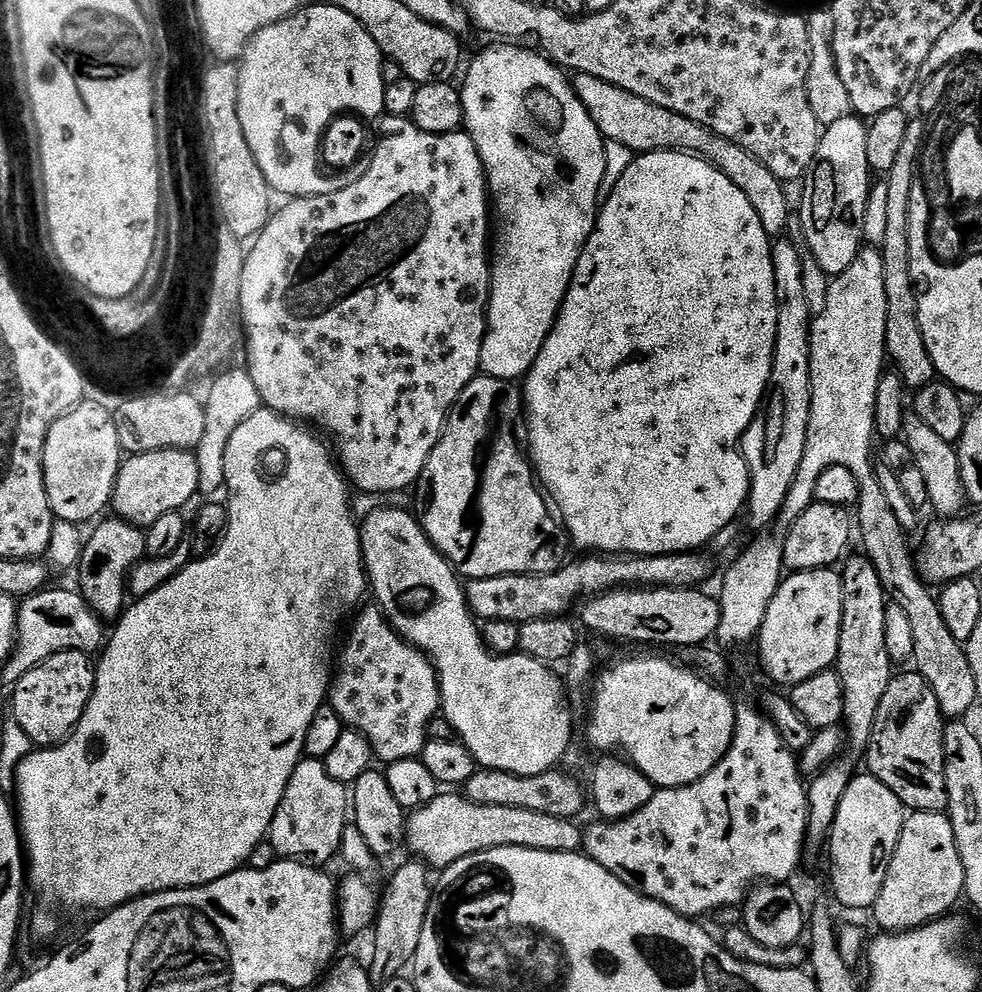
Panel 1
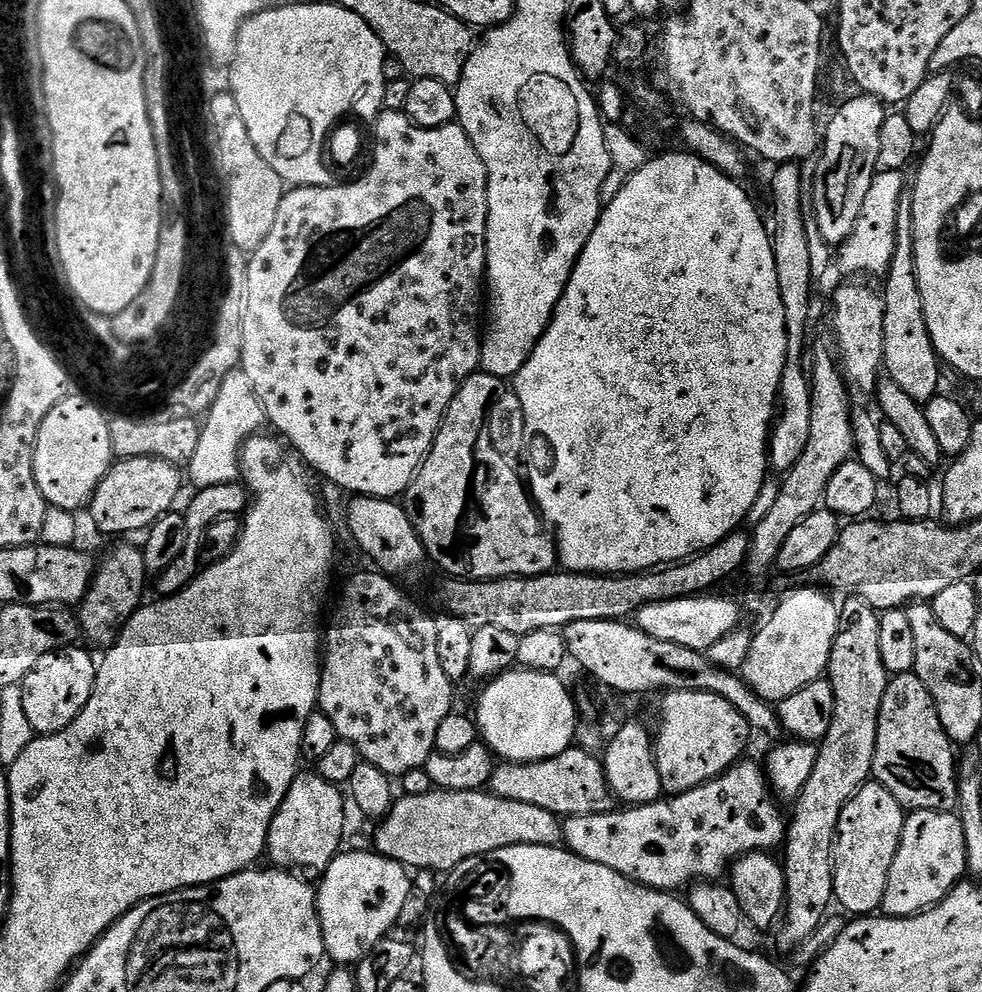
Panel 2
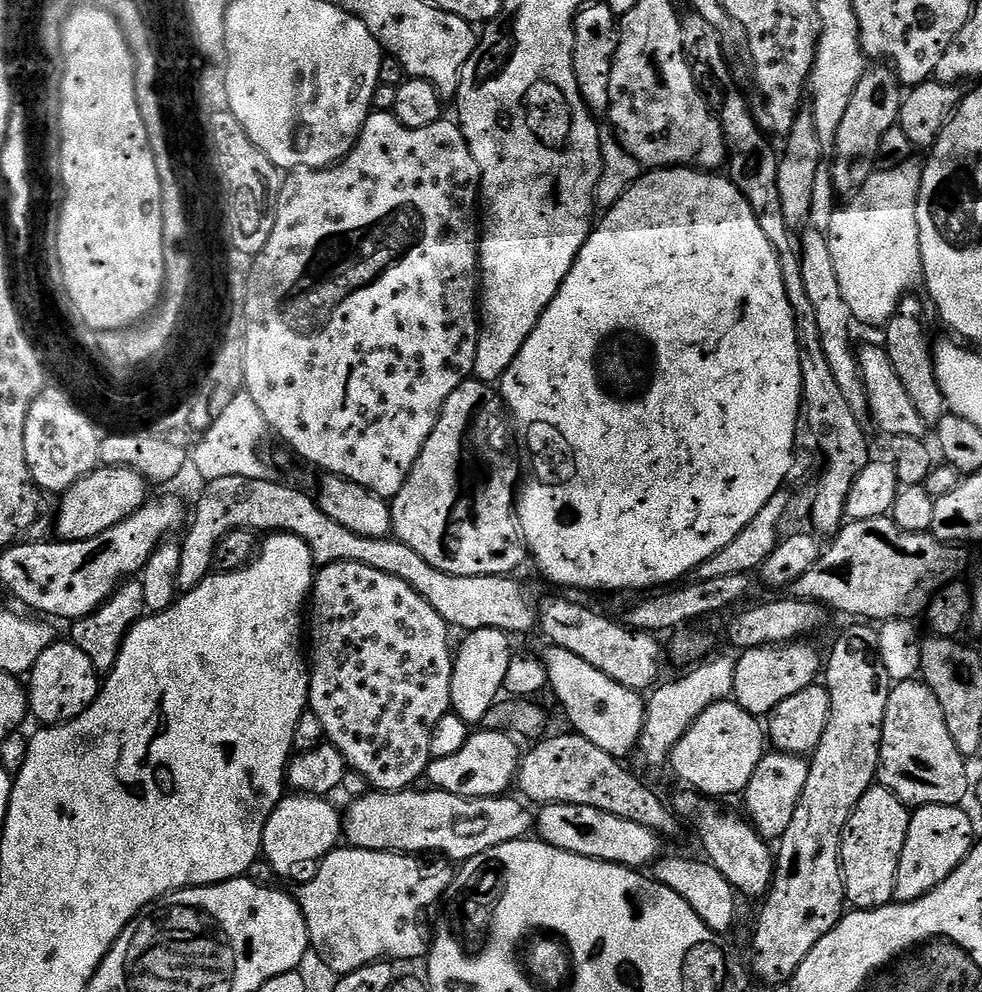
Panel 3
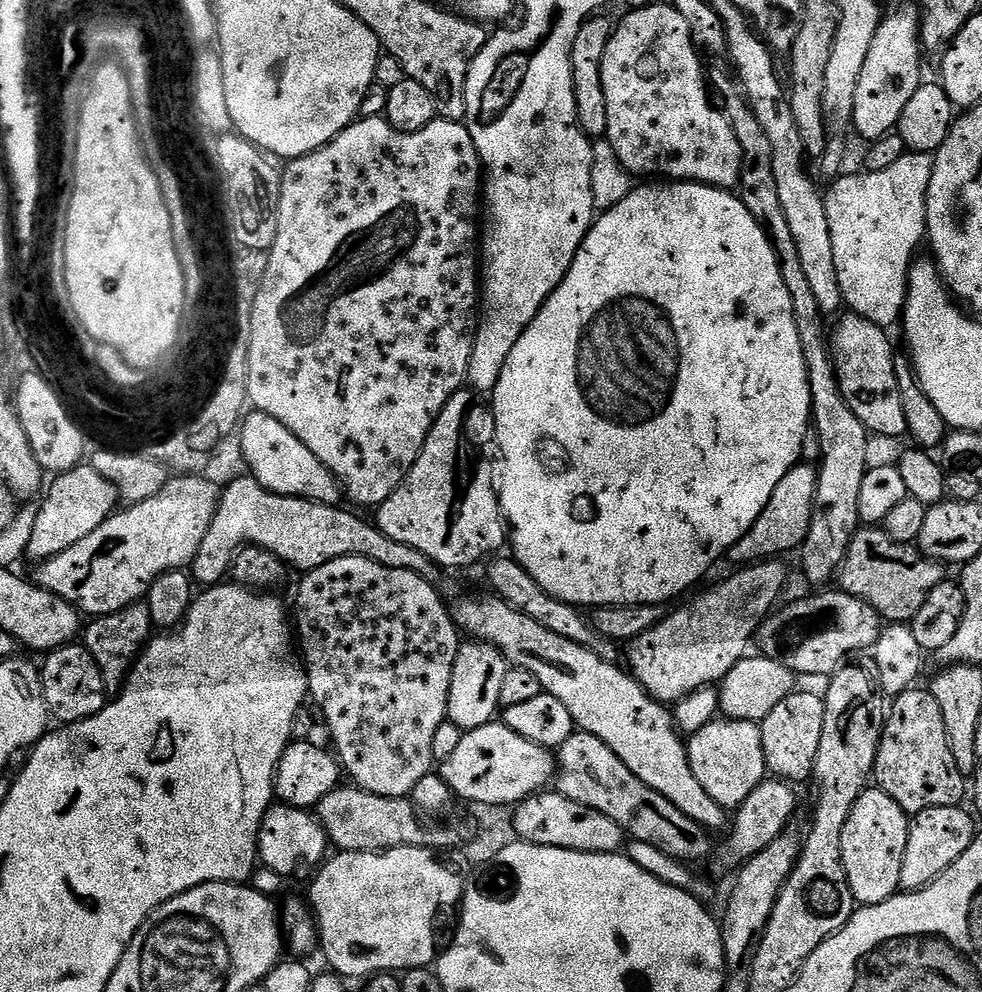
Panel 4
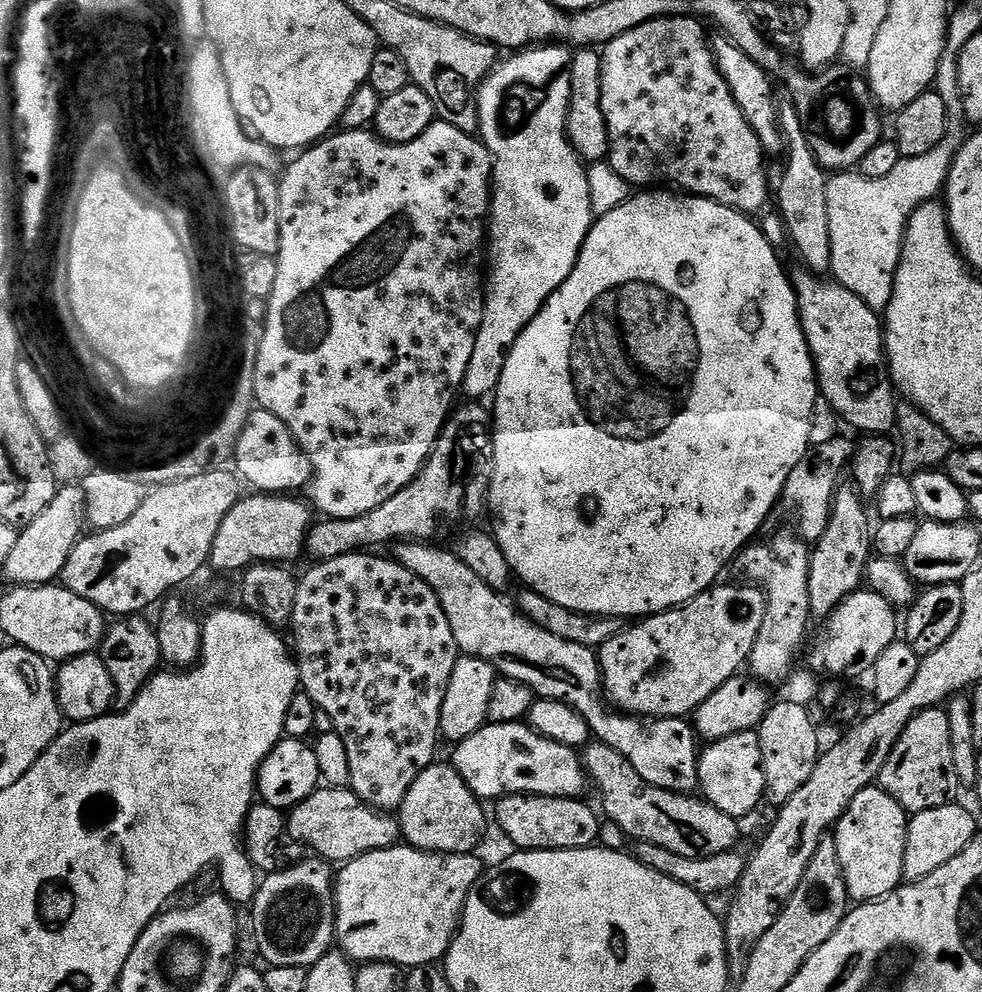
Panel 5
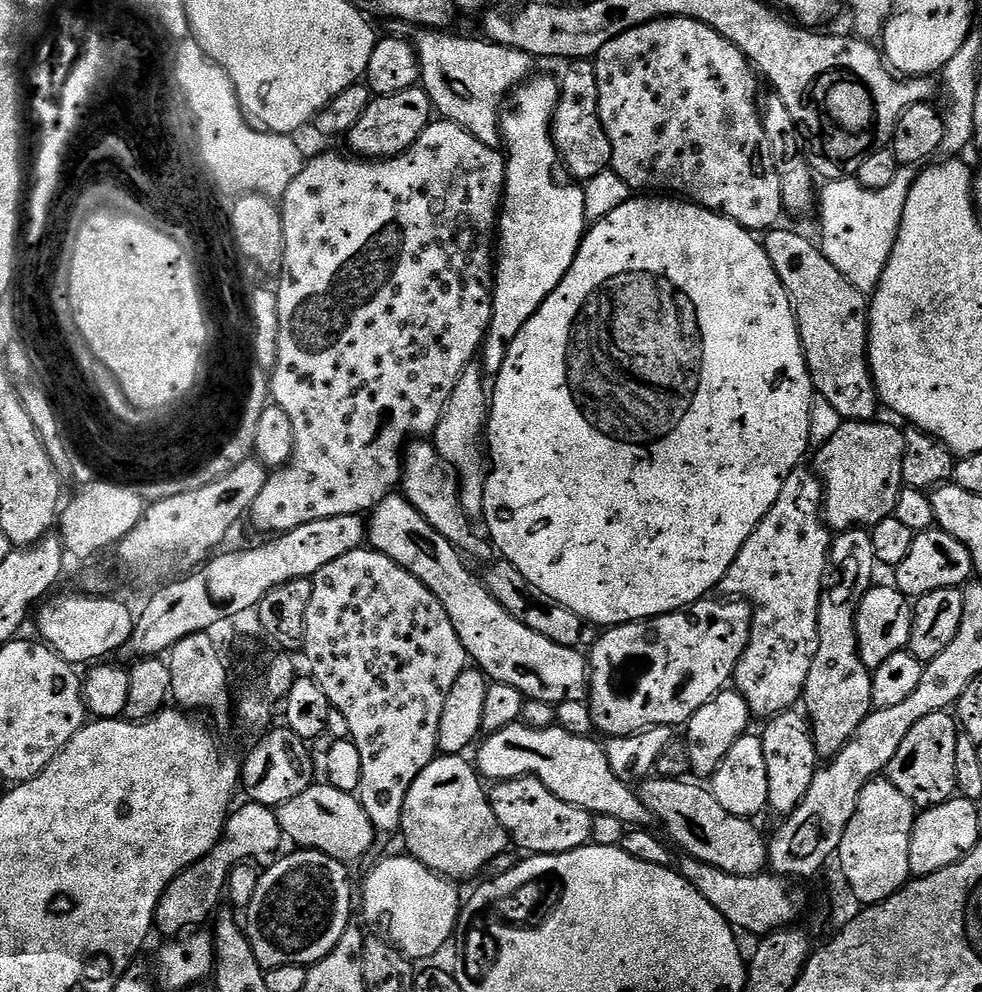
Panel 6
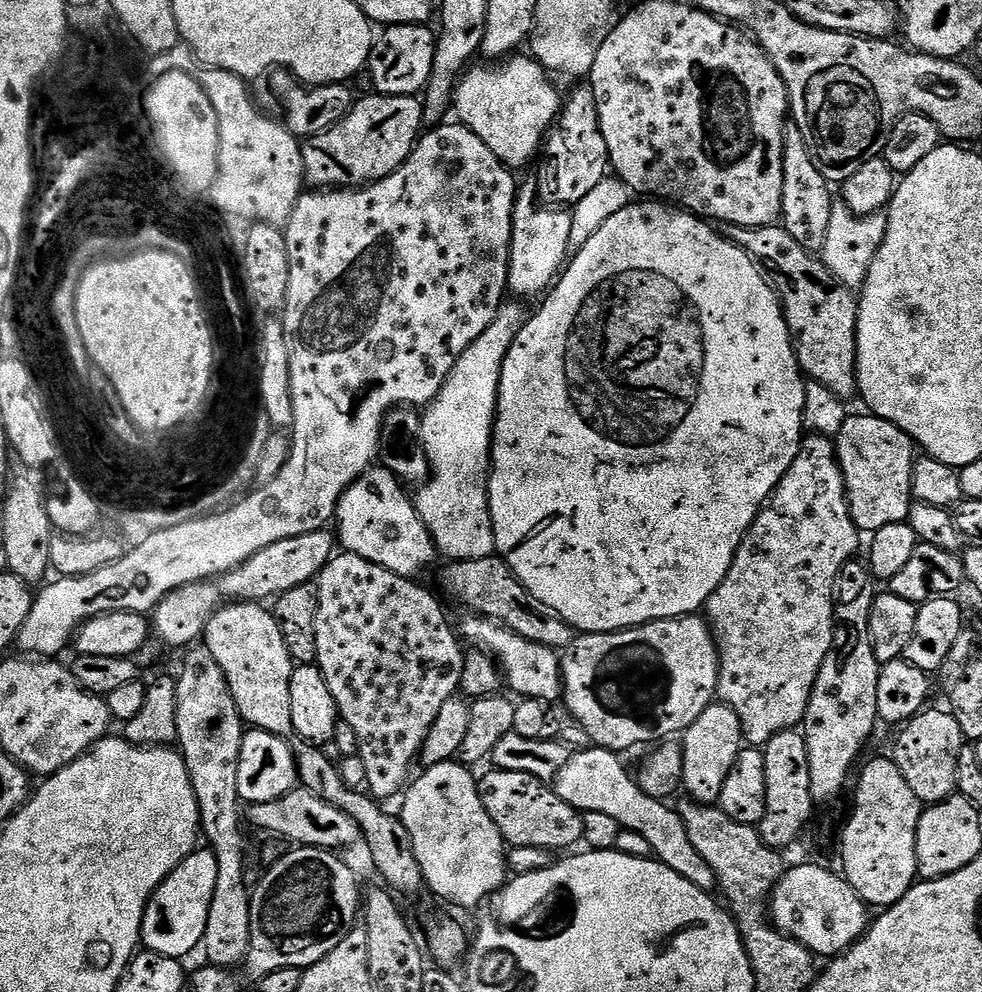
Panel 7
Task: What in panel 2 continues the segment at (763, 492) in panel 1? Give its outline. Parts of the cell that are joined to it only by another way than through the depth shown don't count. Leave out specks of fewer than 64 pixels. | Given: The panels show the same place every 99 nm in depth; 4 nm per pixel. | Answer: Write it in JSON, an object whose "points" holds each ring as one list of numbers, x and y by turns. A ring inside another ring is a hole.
{"points":[[781,164,775,169,772,176,772,220,770,216,770,235,774,250,774,266,778,270,778,290,782,294,782,306,786,310,786,342,788,343,788,364,782,370,780,383,780,399,778,411,774,417,772,431,768,442,768,459,771,467,788,473,802,456,802,452,810,442,810,422,812,421,812,386,809,373,800,364,796,364,804,356,804,343,808,340,808,323,812,320,812,285,810,249,806,240,806,227,802,216,802,184,801,165]]}

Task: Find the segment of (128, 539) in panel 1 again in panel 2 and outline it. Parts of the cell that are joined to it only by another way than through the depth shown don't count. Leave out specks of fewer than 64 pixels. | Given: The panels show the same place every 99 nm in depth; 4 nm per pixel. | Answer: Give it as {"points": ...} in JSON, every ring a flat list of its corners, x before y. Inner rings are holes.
{"points":[[116,542,104,556,104,561,95,565,92,585,78,605,80,634,93,649,107,650,114,646,120,631,128,619,145,603,144,583,149,583,150,574,146,570,143,551,128,542]]}

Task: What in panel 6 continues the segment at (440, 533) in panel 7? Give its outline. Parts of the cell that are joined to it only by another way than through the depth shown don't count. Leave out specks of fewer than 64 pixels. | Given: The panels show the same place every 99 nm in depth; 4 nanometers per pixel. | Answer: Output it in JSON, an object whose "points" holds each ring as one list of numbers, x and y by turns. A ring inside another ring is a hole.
{"points":[[469,366,467,368,434,433,434,443,440,452,440,457,444,459,445,464,451,466,458,473,460,505,472,518,475,516,480,518,484,514,486,460,482,455,482,437,486,432,486,421,490,411,490,396,486,391,486,384,484,388,484,380,486,381,485,373,479,367],[480,452,482,457,480,457]]}

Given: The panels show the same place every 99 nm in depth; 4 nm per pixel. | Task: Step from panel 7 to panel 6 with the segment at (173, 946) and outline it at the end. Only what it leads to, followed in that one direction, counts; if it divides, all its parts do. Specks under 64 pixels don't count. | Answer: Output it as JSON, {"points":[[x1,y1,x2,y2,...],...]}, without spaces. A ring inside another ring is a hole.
{"points":[[244,802,240,809,228,817,224,823,224,834,219,842,206,853,198,862,194,862,162,894,156,907,154,921,155,931,161,932,164,938,179,938,189,930,199,929,208,919,213,919,212,911,220,904,220,895,225,895,230,884,233,868,238,864,251,862,253,865,266,869,275,864,282,855,280,847,286,844,286,837,280,829,280,823,273,809],[237,811,237,812,236,812],[212,916,212,917,211,917]]}

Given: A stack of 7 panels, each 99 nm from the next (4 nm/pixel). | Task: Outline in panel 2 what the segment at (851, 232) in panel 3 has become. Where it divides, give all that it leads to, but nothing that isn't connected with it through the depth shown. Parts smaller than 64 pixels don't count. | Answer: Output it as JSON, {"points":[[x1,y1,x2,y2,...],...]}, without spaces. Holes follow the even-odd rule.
{"points":[[877,172,870,182,870,191,866,193,866,202,862,202,862,214,845,244,839,245,838,264,848,278,883,277,890,266,890,258,896,245,896,207,901,192,905,191,904,172]]}

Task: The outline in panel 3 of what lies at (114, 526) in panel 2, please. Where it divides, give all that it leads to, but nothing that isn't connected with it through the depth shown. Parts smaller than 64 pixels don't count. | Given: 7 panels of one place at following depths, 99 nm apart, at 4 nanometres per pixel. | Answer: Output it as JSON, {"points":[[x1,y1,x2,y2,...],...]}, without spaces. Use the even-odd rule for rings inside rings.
{"points":[[97,466,88,476,82,477,72,488,59,497,60,506,55,509,55,535,61,541,89,540,110,526,118,526,130,514,137,512,150,499,150,485,142,474,132,468]]}

